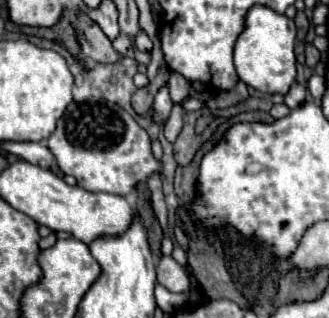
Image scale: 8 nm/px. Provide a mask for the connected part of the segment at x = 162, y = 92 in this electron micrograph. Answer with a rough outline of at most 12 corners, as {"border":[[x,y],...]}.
{"border":[[168,86],[154,96],[154,120],[164,122],[172,110]]}

